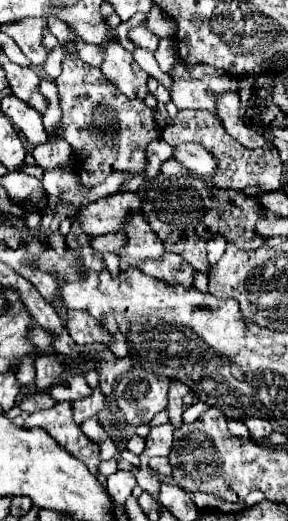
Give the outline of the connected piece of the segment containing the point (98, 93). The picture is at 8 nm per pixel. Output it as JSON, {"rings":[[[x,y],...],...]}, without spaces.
{"rings":[[[65,58],[63,74],[57,78],[57,88],[63,108],[61,134],[75,152],[79,166],[77,172],[83,186],[91,188],[117,170],[129,170],[133,174],[145,170],[145,148],[151,140],[161,136],[161,130],[155,122],[155,112],[147,108],[143,100],[127,98],[103,76],[101,70],[91,68],[79,58]]]}

